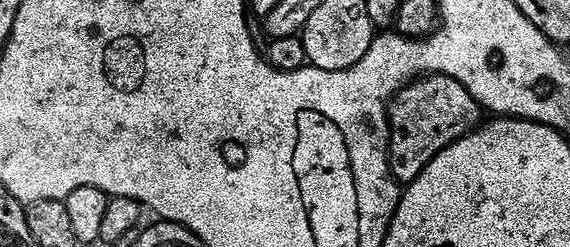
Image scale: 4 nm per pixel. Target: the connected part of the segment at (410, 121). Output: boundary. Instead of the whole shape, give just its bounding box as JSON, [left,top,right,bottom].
[392,74,474,184]

